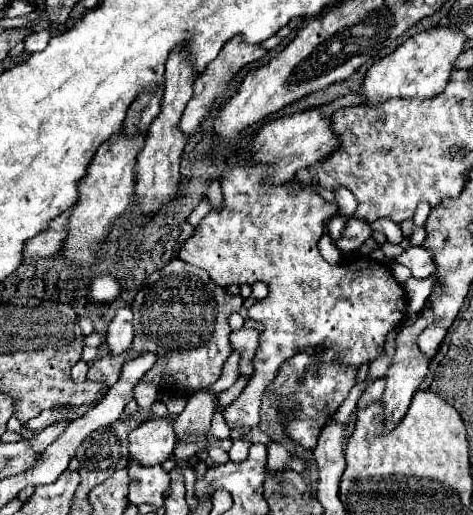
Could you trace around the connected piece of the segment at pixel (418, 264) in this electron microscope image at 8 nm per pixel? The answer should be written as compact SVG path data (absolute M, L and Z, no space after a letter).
M409 247L395 261L403 263L405 267L409 267L411 275L415 279L427 279L427 277L433 275L433 257L423 247Z

